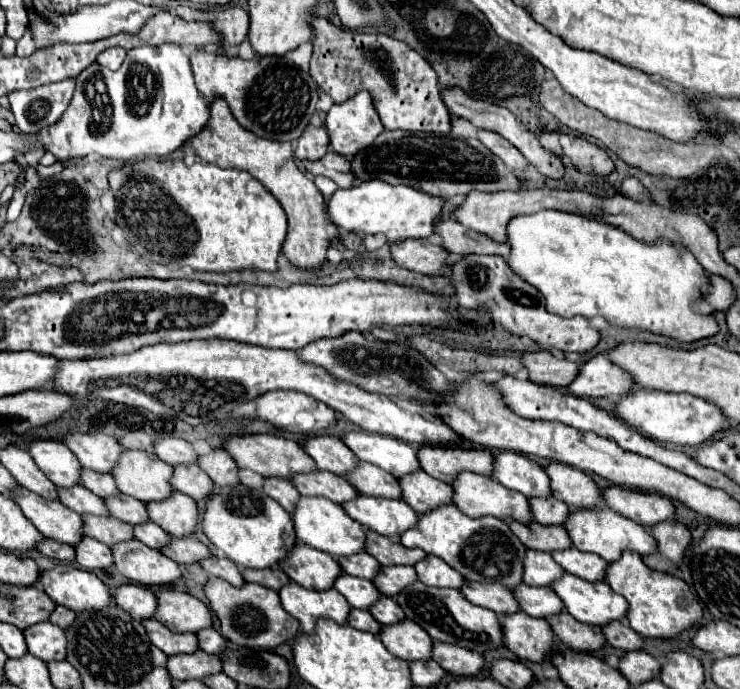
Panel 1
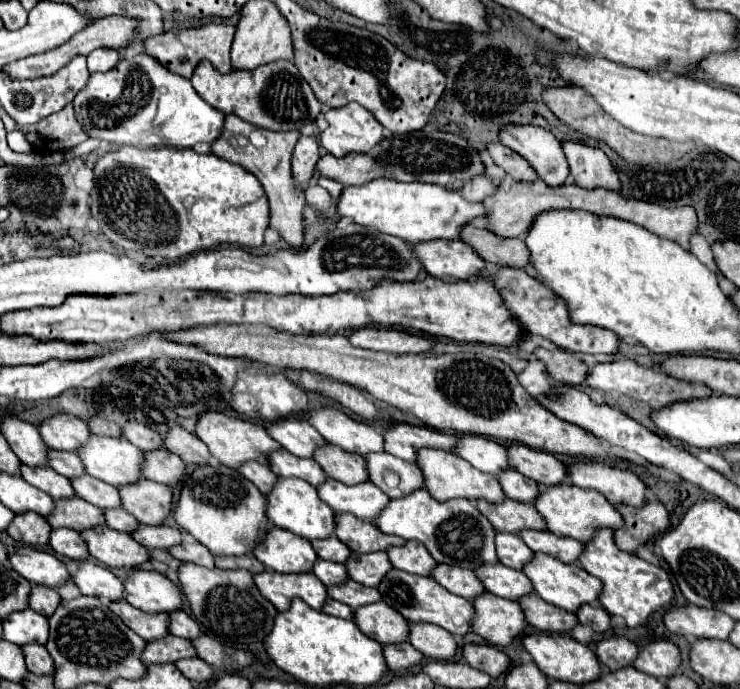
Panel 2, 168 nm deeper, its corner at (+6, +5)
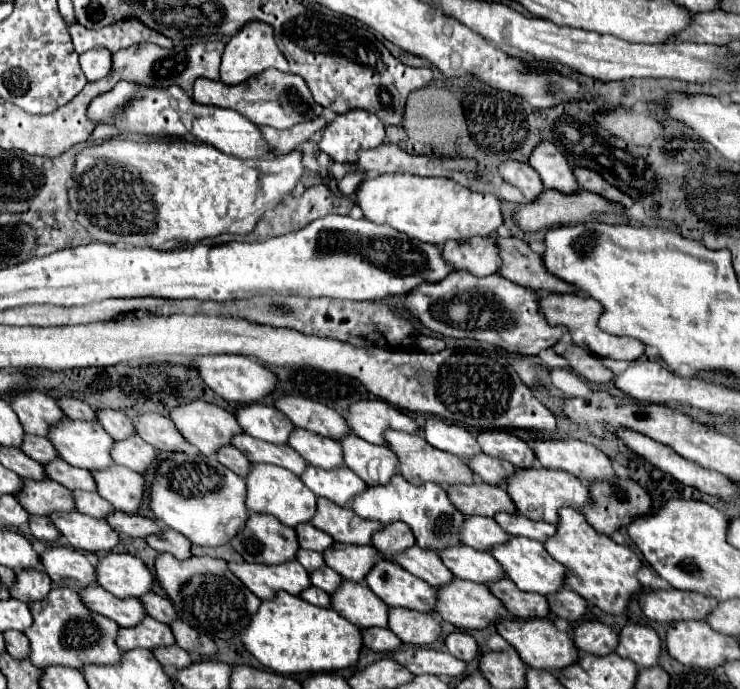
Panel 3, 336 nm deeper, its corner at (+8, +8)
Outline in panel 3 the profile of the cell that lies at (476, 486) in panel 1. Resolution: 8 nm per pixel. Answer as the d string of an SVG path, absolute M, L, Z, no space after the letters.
M387 430L385 432L385 442L387 442L389 450L393 450L395 456L399 458L399 474L405 480L409 480L411 484L435 482L435 484L451 486L451 484L473 484L475 482L475 476L467 468L467 464L463 462L463 458L451 456L449 452L443 452L443 450L437 450L437 448L429 446L425 442L425 438L421 438L419 434L407 434L407 432L397 432L397 430Z

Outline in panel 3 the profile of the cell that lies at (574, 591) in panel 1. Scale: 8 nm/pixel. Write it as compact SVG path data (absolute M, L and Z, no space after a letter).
M511 536L507 542L497 544L489 550L489 554L499 562L499 566L503 568L505 576L509 580L513 580L517 584L519 590L525 592L537 592L537 594L551 594L557 592L561 588L565 588L565 568L561 564L557 564L557 560L553 560L541 542L537 540L529 540L529 538L521 538L521 536Z

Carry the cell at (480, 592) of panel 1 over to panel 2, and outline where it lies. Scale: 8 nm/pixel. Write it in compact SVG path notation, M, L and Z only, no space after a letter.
M439 563L433 569L431 577L439 585L443 585L447 591L451 591L453 595L459 595L465 599L475 599L485 593L483 583L479 583L479 577L475 577L475 573L471 573L471 569L457 569L453 565Z

